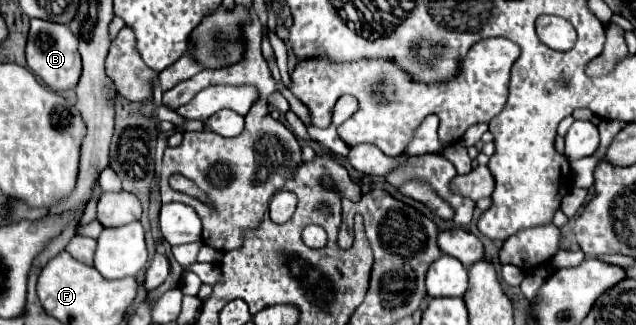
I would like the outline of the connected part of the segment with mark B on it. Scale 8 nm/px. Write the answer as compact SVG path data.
M30 19L30 33L26 43L26 63L30 71L40 77L50 89L66 91L74 87L82 73L82 61L78 53L78 39L70 33L68 25L58 25L44 19Z

